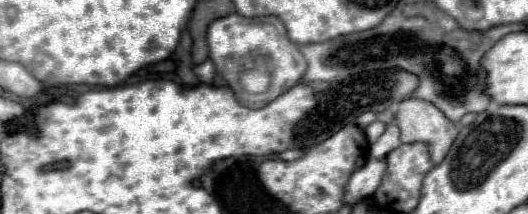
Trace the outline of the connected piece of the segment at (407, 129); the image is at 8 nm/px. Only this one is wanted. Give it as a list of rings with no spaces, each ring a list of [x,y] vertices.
[[[402,100],[394,118],[400,128],[400,142],[424,142],[430,146],[440,146],[440,152],[432,152],[434,164],[444,160],[454,138],[458,136],[458,126],[426,100]]]

